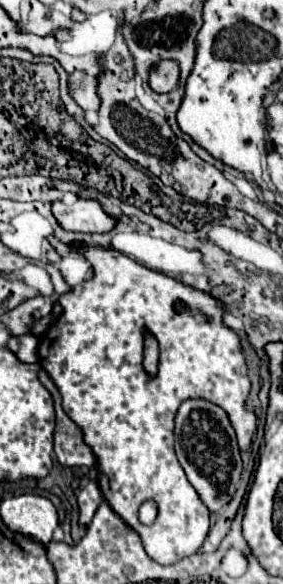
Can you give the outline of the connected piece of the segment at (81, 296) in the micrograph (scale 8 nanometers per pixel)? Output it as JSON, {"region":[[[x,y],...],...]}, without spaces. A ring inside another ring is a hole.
{"region":[[[71,242],[71,248],[91,262],[93,278],[81,282],[59,298],[63,312],[37,338],[39,364],[49,376],[53,372],[53,382],[63,398],[65,414],[79,424],[85,442],[97,456],[99,488],[109,506],[139,534],[151,560],[159,564],[175,564],[177,558],[195,554],[209,532],[209,510],[189,484],[173,450],[173,420],[179,404],[189,398],[205,398],[221,406],[231,418],[241,450],[251,446],[251,438],[257,430],[257,418],[251,418],[251,412],[245,408],[251,382],[239,336],[223,324],[221,314],[225,308],[209,294],[185,286],[163,272],[155,272],[117,250],[97,248],[83,242]],[[145,328],[155,334],[161,348],[159,372],[155,378],[149,378],[145,370],[141,370],[141,338]],[[145,500],[155,500],[159,506],[157,520],[151,526],[141,524],[137,518],[137,510]]]}

